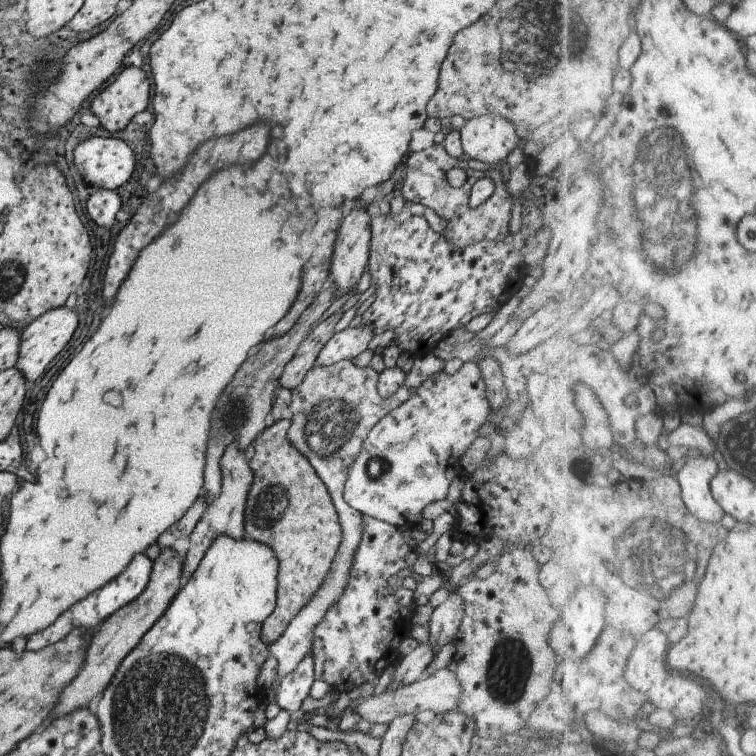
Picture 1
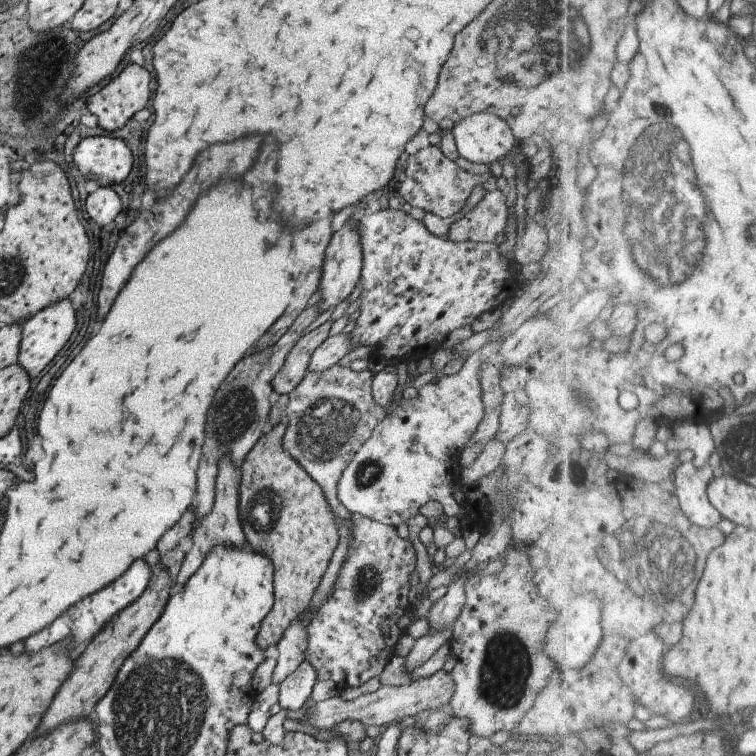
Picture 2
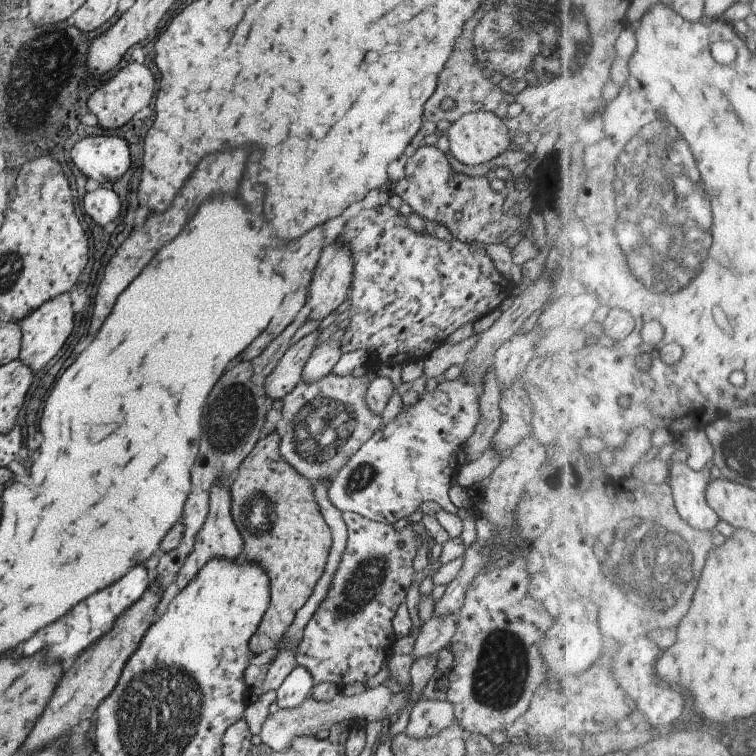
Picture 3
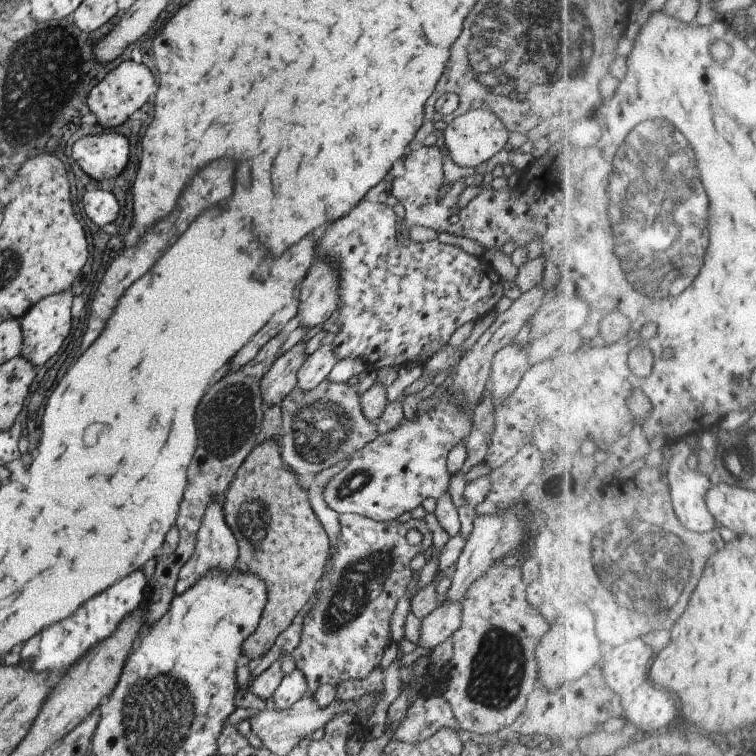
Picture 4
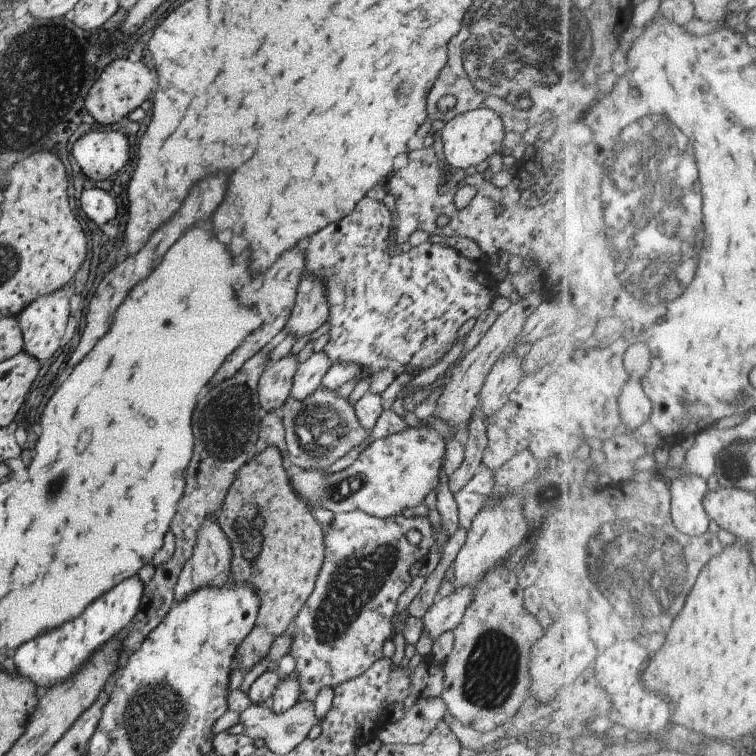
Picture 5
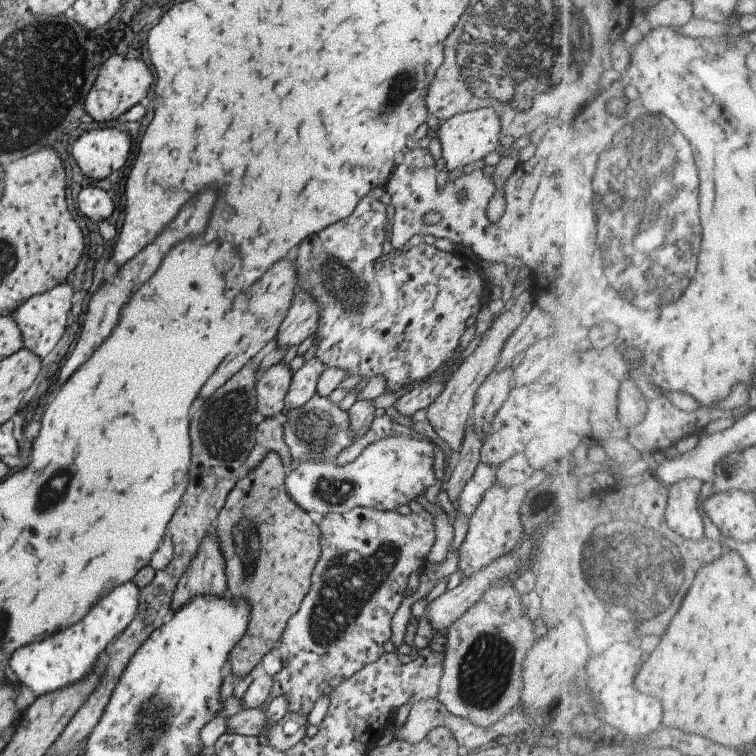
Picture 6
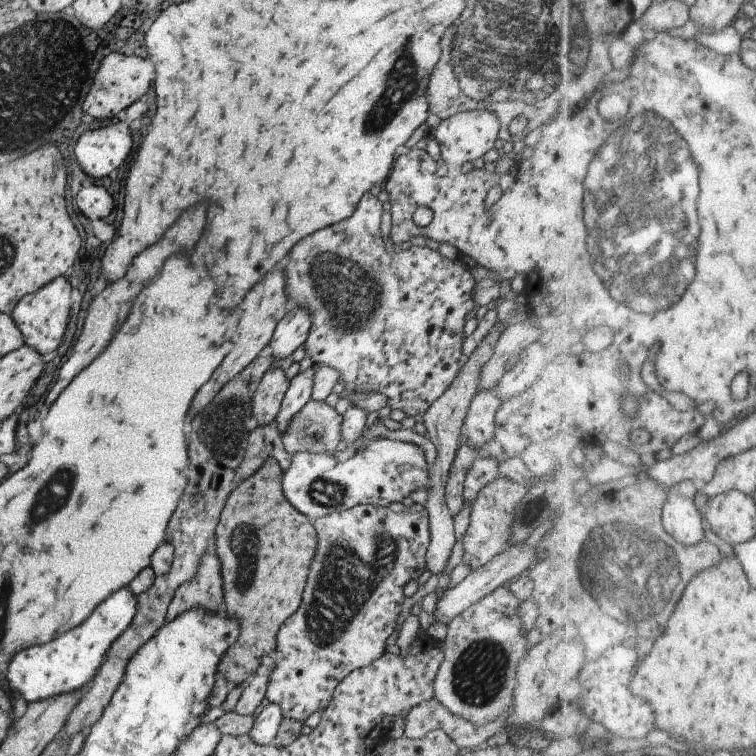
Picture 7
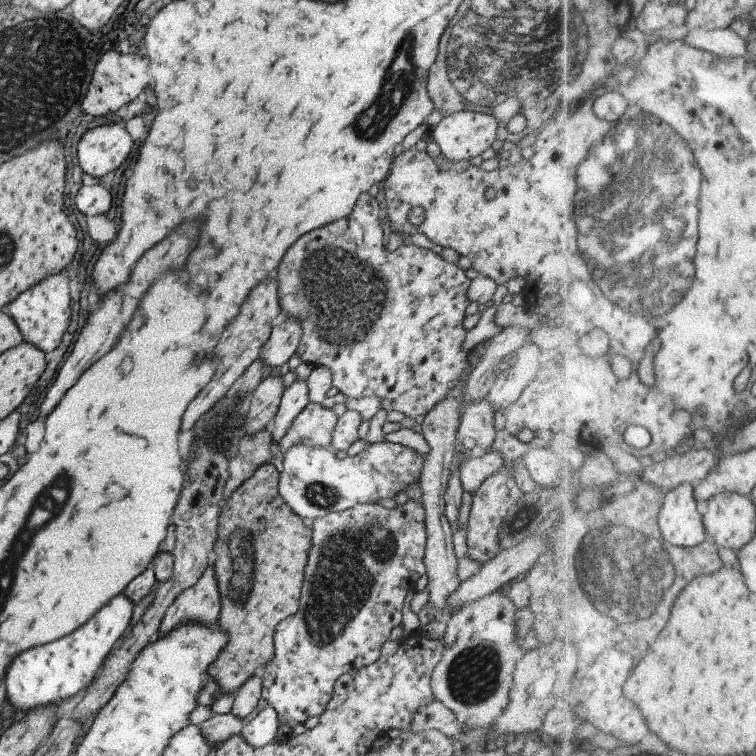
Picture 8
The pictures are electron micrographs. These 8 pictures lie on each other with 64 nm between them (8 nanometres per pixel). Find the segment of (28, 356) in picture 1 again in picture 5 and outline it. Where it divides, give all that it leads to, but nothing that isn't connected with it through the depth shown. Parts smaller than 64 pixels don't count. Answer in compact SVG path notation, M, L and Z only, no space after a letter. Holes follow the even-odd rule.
M66 285L54 293L35 299L16 317L23 335L23 351L40 363L52 358L60 347L60 341L66 333L68 317L71 315L70 298L73 294L73 287Z

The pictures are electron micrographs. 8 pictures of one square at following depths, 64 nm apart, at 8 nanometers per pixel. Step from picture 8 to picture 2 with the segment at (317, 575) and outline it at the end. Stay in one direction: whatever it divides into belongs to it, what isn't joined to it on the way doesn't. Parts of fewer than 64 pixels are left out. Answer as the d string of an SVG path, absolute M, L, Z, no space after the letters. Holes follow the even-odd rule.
M352 513L352 520L350 520L350 522L352 522L352 540L348 545L348 553L345 556L345 561L341 566L330 595L317 609L316 614L312 616L312 622L310 622L308 628L306 628L306 632L308 632L308 646L306 646L306 652L304 652L304 659L312 664L317 674L317 680L332 680L339 689L360 686L374 677L380 677L386 664L395 656L396 644L398 644L402 636L407 634L406 628L401 629L398 626L398 622L404 614L411 613L413 610L408 598L410 588L408 584L410 584L410 581L414 581L411 580L411 578L415 578L416 573L416 550L412 547L412 543L410 543L409 539L401 538L398 535L395 527L376 520L370 520L370 518L366 518L366 516L362 516L359 513Z

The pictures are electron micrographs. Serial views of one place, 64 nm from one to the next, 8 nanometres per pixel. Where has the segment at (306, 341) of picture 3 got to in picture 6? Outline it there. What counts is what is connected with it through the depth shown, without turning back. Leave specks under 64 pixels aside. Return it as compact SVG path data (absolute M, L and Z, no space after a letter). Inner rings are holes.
M282 361L258 375L257 410L264 418L281 415L292 377L289 364Z

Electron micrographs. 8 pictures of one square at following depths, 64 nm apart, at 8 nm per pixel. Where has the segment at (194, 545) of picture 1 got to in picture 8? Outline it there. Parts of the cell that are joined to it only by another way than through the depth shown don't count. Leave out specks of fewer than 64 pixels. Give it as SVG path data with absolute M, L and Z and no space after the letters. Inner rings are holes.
M211 565L197 584L183 591L168 608L162 620L158 636L166 637L182 624L198 624L210 627L217 624L221 613L221 600L217 581Z

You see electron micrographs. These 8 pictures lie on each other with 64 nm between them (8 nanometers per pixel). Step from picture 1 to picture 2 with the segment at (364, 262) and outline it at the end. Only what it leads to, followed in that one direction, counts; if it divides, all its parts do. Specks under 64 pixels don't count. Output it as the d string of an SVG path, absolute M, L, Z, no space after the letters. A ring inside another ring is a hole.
M348 219L342 226L342 228L332 235L332 240L326 248L326 254L324 254L324 264L322 264L322 280L318 284L319 292L317 298L322 298L322 304L320 304L320 310L330 310L334 306L338 306L340 302L346 300L352 290L358 284L360 280L360 270L362 270L362 246L360 246L360 234L356 230L358 222Z

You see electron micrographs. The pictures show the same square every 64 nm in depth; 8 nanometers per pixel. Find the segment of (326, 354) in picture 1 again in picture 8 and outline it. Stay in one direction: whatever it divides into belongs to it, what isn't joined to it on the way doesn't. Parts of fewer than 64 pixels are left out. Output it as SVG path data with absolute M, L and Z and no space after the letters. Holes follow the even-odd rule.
M296 381L286 389L281 396L281 402L269 426L271 438L280 443L280 440L288 433L290 426L294 423L296 416L309 404L309 394L306 381Z

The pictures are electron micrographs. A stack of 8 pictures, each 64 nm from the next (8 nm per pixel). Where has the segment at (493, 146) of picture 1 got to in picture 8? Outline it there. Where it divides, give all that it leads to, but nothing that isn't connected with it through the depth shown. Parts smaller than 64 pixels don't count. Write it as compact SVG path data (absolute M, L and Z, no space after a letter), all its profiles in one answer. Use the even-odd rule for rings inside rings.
M460 111L432 127L430 139L440 146L440 160L468 162L492 146L497 128L497 121L488 112Z

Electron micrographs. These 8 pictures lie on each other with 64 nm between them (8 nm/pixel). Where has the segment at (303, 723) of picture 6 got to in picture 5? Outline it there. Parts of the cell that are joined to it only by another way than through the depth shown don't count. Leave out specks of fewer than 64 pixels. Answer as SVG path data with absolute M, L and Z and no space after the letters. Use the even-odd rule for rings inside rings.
M300 701L283 714L274 714L270 708L251 705L247 710L240 713L238 723L244 726L243 735L254 740L263 740L266 742L267 748L275 754L286 755L307 738L308 732L314 725L320 724L321 720L317 720L314 716L314 709L315 704L312 701Z

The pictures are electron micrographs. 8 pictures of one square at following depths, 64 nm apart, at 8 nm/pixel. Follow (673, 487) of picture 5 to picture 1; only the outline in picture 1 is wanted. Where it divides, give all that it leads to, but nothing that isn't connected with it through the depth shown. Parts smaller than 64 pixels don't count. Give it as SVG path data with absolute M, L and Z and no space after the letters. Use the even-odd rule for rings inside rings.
M713 454L686 459L677 471L680 492L689 512L705 522L720 522L727 513L713 492L713 480L719 472L720 466Z

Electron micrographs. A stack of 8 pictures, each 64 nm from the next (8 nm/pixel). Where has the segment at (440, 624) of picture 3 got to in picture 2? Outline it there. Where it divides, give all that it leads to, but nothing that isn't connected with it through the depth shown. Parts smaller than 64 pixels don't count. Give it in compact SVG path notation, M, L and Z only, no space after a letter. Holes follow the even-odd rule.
M430 627L428 634L417 639L412 650L404 657L408 675L413 678L414 670L429 660L440 646L450 641L451 637L450 628L434 630Z

